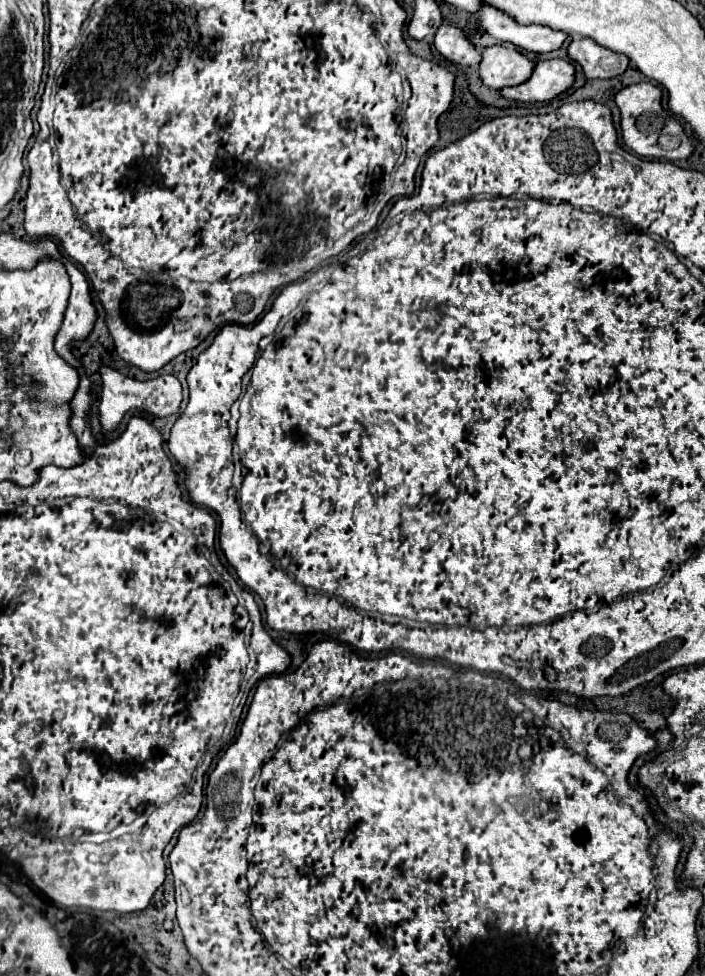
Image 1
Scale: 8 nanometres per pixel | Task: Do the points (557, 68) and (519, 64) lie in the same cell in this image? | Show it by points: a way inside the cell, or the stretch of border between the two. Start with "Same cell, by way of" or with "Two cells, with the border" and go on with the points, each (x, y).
Two cells, with the border (498, 90), (503, 89), (504, 87), (521, 85), (522, 83), (524, 83), (525, 80), (528, 80), (530, 78), (530, 75), (532, 74), (535, 61)

